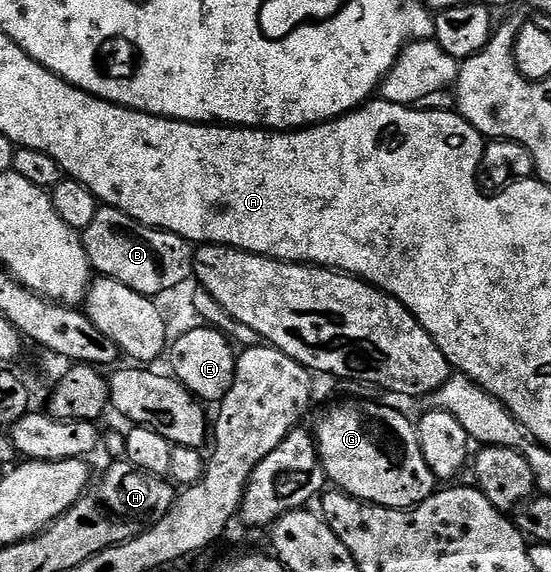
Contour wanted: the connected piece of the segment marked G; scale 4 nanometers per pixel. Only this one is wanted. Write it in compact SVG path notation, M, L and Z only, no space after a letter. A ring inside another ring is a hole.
M344 400L341 406L329 405L320 423L314 429L316 452L324 466L324 477L335 489L360 502L370 502L373 506L389 506L392 510L410 510L420 502L425 502L437 489L438 480L430 472L422 456L420 441L416 435L413 419L408 419L400 410L392 406L379 406L376 400Z

